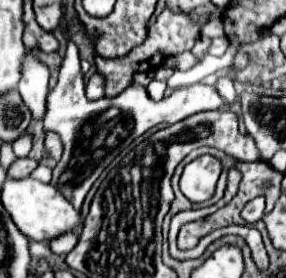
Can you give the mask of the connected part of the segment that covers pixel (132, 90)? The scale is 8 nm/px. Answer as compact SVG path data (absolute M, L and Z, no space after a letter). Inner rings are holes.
M68 39L66 43L68 43L68 53L62 61L58 83L54 89L48 91L46 97L44 131L56 131L62 139L64 153L56 163L56 167L52 169L50 183L58 187L58 191L68 201L72 201L74 209L82 207L84 197L94 185L94 181L100 177L106 165L110 165L112 159L132 143L132 139L140 137L154 125L160 123L172 125L198 111L220 109L224 105L222 97L214 87L196 87L196 85L174 89L168 97L162 97L160 101L154 101L148 95L148 89L142 85L130 85L118 97L102 97L98 101L88 101L78 47L72 39Z

